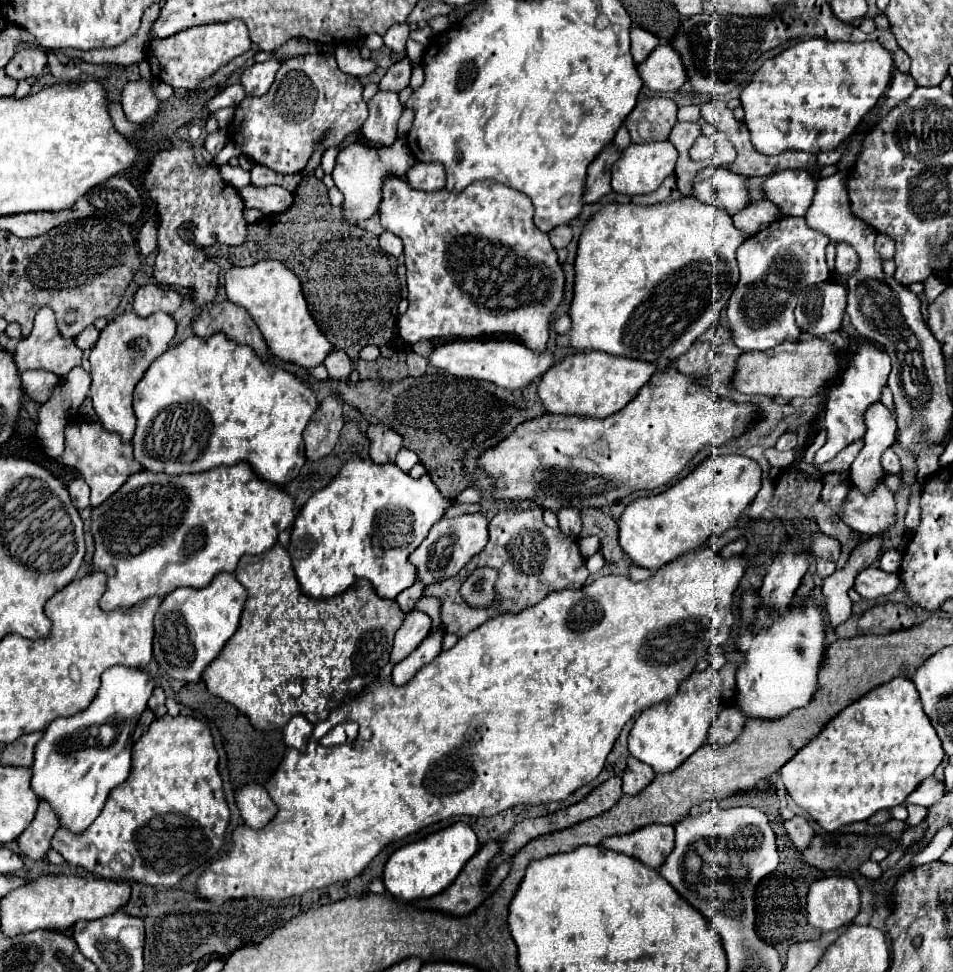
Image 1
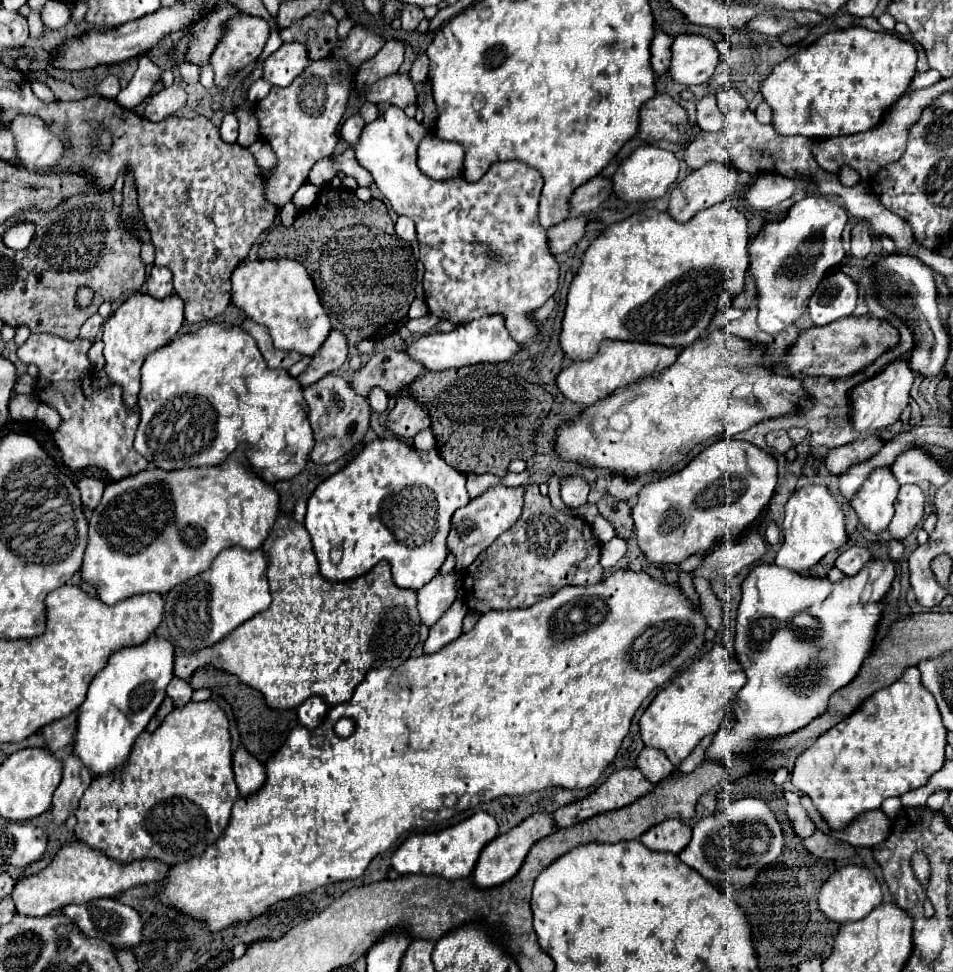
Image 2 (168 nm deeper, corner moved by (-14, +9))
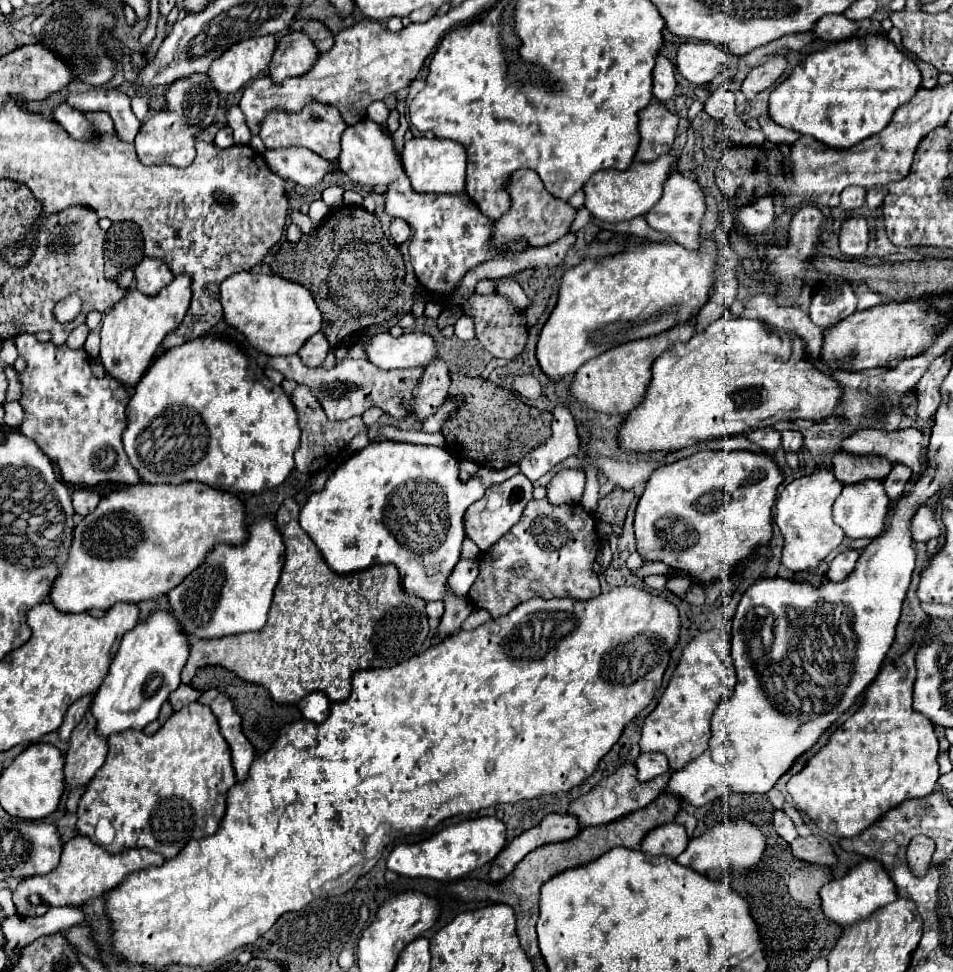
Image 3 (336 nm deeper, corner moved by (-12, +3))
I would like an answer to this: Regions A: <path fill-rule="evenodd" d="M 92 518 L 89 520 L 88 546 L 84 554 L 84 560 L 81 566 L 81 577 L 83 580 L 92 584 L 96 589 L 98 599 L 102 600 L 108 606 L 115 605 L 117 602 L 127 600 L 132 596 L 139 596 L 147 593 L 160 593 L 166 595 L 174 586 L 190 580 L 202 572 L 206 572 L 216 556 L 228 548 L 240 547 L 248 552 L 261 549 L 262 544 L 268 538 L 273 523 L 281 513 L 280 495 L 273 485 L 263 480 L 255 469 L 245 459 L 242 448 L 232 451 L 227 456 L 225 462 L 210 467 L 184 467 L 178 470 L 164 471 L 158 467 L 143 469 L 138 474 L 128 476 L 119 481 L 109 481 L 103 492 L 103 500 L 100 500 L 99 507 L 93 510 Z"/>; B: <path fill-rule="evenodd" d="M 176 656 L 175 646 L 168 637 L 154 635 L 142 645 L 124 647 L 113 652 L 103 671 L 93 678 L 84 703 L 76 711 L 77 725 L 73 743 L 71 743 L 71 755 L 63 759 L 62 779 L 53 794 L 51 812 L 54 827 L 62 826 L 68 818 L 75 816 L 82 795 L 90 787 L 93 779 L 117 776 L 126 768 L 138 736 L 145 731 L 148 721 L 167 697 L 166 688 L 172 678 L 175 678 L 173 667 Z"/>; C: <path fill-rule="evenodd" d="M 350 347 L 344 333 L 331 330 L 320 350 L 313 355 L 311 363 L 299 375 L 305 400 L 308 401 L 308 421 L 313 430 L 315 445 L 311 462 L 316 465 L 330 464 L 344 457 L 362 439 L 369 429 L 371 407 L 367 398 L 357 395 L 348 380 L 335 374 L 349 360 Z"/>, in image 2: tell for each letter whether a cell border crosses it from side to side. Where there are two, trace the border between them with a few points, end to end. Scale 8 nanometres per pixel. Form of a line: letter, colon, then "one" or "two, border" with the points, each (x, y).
A: one
B: two, border (71, 756), (74, 756), (87, 769), (92, 779)
C: two, border (334, 373), (330, 372), (305, 387)

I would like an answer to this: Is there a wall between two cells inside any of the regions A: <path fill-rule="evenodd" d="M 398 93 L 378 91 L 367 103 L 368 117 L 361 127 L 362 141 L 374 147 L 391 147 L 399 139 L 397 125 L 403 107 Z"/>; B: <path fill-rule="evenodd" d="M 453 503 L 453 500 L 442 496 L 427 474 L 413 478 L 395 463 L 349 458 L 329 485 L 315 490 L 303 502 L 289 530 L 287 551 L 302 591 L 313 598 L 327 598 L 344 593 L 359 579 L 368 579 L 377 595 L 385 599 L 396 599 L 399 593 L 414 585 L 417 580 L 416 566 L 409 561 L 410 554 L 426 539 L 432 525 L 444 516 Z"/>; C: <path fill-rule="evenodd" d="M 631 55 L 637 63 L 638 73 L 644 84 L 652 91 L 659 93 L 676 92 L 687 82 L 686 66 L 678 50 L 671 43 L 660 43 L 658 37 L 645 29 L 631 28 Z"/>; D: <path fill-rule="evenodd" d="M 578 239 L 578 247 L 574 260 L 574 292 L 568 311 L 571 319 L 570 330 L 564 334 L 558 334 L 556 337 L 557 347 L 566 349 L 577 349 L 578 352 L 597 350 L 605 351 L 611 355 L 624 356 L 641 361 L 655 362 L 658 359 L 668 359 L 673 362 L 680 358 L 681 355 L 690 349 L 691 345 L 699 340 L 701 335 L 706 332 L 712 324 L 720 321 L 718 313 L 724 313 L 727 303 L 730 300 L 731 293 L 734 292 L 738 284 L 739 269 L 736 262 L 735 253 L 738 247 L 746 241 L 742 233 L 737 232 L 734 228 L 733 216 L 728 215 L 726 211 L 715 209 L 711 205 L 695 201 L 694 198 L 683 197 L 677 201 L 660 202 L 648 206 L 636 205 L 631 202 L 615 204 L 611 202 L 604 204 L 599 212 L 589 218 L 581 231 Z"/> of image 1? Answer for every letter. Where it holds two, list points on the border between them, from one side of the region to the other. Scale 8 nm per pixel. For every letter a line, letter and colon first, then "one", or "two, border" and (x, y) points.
A: one
B: one
C: two, border (660, 43), (647, 57), (637, 64)
D: one

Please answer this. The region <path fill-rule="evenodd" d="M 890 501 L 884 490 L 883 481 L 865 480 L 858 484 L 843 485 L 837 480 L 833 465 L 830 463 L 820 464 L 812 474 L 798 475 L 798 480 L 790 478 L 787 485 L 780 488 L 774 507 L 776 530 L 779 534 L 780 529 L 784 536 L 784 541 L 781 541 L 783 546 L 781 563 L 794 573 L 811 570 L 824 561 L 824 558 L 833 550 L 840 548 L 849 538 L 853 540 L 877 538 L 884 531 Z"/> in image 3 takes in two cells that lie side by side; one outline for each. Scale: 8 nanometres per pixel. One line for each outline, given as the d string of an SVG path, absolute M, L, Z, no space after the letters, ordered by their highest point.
M830 463L820 464L812 474L806 476L798 475L798 480L792 480L792 478L790 478L787 485L780 488L774 507L774 520L777 525L776 530L778 534L778 530L780 529L782 536L784 536L784 541L781 541L783 546L781 563L783 566L786 566L788 570L798 573L814 569L824 561L824 558L826 558L828 554L840 548L842 544L846 542L847 538L845 537L844 531L834 523L832 514L832 505L834 505L834 501L836 501L839 494L842 493L843 488L843 483L837 480L833 465Z
M865 480L858 484L844 485L842 493L832 505L834 523L842 528L847 539L875 539L884 531L890 501L884 490L883 481Z

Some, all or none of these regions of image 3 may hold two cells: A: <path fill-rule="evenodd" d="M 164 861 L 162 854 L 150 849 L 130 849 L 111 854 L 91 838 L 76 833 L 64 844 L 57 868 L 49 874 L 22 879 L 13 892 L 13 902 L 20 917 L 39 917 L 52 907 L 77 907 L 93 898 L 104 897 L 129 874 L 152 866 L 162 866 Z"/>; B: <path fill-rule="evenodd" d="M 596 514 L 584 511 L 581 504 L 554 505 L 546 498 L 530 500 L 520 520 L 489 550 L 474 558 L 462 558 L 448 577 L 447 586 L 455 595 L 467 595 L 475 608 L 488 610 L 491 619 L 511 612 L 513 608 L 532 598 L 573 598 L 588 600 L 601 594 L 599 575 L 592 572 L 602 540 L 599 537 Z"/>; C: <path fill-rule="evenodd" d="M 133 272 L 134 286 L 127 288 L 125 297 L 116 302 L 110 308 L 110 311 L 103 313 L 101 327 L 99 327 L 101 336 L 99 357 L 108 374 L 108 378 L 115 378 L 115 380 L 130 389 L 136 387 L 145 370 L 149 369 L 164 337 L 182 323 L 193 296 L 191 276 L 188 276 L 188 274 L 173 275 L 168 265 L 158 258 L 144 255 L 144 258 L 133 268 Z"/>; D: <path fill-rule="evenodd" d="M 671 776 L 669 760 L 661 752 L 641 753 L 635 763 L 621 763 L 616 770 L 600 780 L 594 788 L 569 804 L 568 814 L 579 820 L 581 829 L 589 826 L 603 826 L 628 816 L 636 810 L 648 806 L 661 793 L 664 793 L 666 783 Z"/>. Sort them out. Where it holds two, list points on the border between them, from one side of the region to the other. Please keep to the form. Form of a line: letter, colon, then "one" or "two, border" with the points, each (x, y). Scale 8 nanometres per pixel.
A: one
B: two, border (479, 555), (478, 572), (467, 594)
C: two, border (174, 275), (166, 285), (153, 294), (144, 293), (133, 286)
D: two, border (635, 763), (635, 777), (640, 781), (647, 781), (666, 771), (670, 771)

